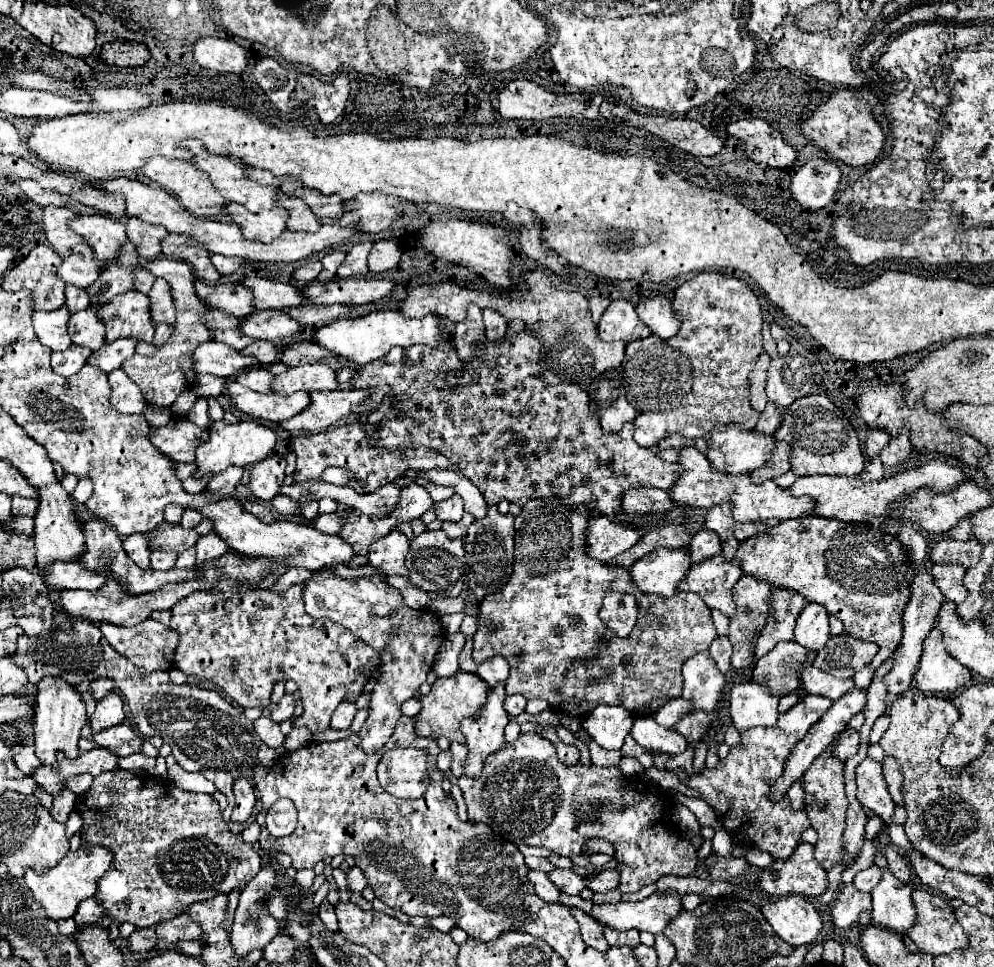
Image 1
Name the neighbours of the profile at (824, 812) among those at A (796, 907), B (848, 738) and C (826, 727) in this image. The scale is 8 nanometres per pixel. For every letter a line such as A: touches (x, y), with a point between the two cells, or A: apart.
A: apart
B: touches (834, 756)
C: touches (814, 760)

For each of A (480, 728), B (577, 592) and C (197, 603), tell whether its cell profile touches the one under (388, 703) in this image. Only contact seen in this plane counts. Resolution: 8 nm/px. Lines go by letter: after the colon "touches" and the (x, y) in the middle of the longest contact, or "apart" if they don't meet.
A: apart
B: apart
C: touches (341, 626)

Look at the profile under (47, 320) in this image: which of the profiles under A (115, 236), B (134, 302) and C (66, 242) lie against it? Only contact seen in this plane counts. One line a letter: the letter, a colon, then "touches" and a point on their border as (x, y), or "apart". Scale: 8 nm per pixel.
A: apart
B: apart
C: apart

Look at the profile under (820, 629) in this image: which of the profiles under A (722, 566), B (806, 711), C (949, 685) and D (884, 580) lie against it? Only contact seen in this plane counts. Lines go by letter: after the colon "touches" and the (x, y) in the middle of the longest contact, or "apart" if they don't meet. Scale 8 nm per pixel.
A: apart
B: apart
C: apart
D: touches (827, 612)

